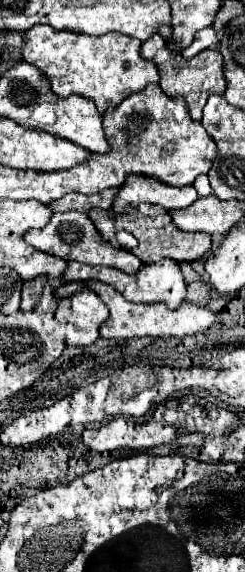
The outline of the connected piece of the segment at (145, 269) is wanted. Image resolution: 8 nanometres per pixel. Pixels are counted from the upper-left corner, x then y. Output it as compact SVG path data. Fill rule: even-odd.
M161 259L161 261L153 261L153 263L145 263L141 265L141 269L135 275L127 275L121 273L119 269L109 269L109 267L91 267L91 265L83 265L77 261L69 261L61 279L67 281L87 281L87 279L97 279L101 283L107 283L111 287L115 287L127 301L133 303L155 303L155 301L163 301L169 309L177 309L181 305L181 301L185 299L185 279L183 273L179 269L177 261L169 261L169 259Z

